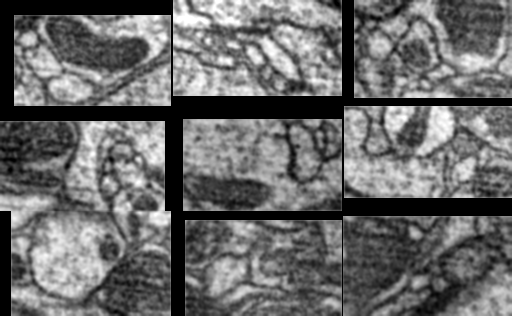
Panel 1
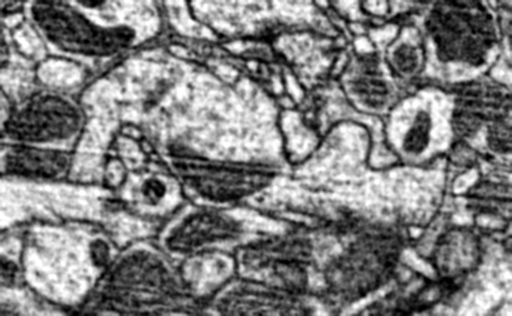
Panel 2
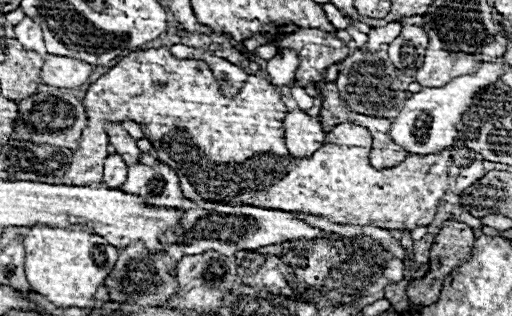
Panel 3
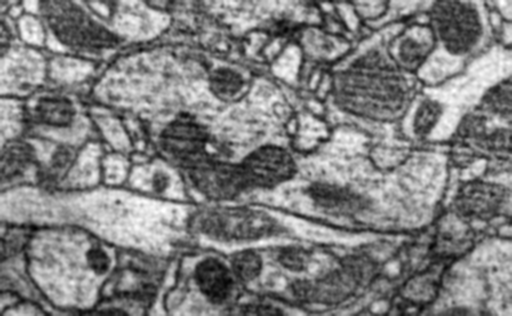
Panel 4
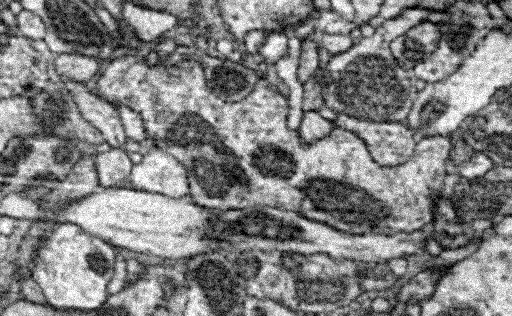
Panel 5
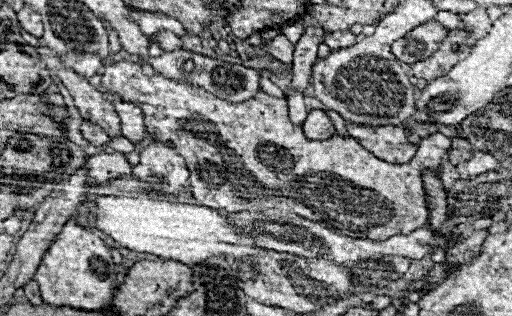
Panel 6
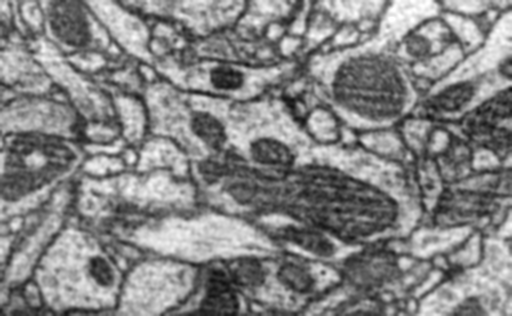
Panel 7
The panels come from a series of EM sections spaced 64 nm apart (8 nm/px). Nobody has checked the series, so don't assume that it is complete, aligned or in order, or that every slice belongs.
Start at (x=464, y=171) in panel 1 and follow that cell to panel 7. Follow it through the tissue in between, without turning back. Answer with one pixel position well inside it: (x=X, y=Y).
(x=485, y=159)

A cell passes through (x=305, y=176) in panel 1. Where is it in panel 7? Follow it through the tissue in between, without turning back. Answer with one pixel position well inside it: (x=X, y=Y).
(x=321, y=124)

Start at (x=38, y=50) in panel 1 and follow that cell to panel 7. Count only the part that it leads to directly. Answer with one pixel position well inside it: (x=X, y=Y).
(x=33, y=17)

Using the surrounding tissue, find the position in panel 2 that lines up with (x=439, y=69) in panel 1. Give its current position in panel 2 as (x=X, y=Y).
(x=427, y=77)

